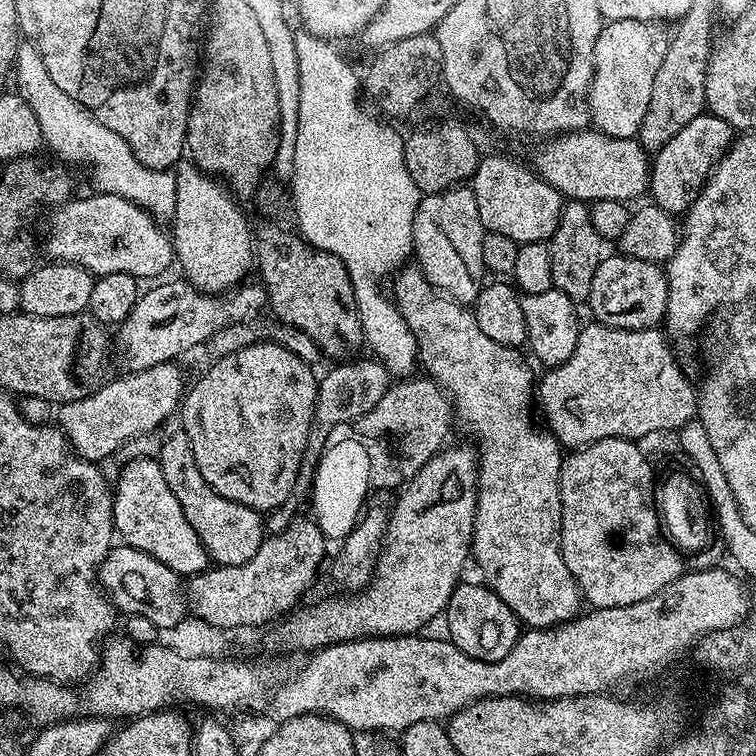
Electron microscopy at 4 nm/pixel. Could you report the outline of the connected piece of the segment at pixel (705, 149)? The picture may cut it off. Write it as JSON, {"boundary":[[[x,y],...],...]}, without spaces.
{"boundary":[[[701,114],[686,122],[686,126],[682,126],[682,130],[678,130],[678,134],[674,134],[674,138],[670,138],[670,142],[662,145],[651,157],[648,177],[651,203],[673,214],[687,212],[694,198],[704,189],[704,183],[708,181],[713,168],[732,145],[733,139],[734,129],[717,116]]]}

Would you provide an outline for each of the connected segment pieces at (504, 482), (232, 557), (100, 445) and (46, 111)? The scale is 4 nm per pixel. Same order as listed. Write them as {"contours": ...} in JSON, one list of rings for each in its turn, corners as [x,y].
{"contours":[[[[405,266],[391,277],[392,292],[390,288],[390,296],[396,305],[396,309],[402,314],[402,318],[406,322],[406,326],[410,326],[410,330],[416,339],[416,347],[418,349],[418,360],[425,368],[427,375],[435,384],[443,388],[445,396],[448,397],[455,419],[477,440],[478,445],[478,471],[476,473],[476,517],[474,518],[474,526],[472,527],[472,550],[470,553],[471,559],[476,560],[476,564],[480,567],[480,572],[483,583],[492,591],[498,594],[498,598],[502,598],[502,602],[506,602],[506,606],[510,606],[510,610],[514,610],[516,617],[520,619],[521,625],[528,628],[553,628],[555,624],[566,624],[569,620],[573,620],[575,616],[581,615],[582,597],[580,587],[574,578],[574,574],[570,574],[570,570],[566,566],[566,562],[560,553],[560,531],[562,530],[562,498],[560,497],[560,462],[562,459],[562,445],[547,427],[541,426],[532,417],[532,408],[534,412],[534,376],[532,380],[532,372],[528,369],[526,361],[520,357],[522,354],[520,348],[507,348],[498,342],[493,342],[491,338],[486,338],[486,334],[482,334],[482,329],[476,321],[475,311],[463,308],[460,304],[455,304],[452,300],[447,300],[444,294],[434,290],[434,286],[429,283],[428,279],[420,273],[419,267]]],[[[176,430],[173,436],[165,438],[158,459],[166,486],[170,486],[174,498],[178,498],[182,514],[186,514],[186,522],[194,526],[209,557],[216,562],[252,560],[254,554],[258,554],[266,535],[265,517],[250,506],[222,498],[209,486],[206,478],[202,478],[202,470],[198,470],[198,462],[194,462],[194,450],[190,450],[190,442],[183,430]]],[[[169,362],[141,372],[128,372],[121,380],[109,379],[101,383],[100,387],[86,398],[59,405],[58,427],[71,444],[72,451],[84,460],[101,462],[100,460],[112,455],[119,447],[121,449],[127,445],[128,441],[143,437],[145,435],[143,432],[150,432],[158,427],[171,412],[173,415],[179,409],[182,397],[185,395],[186,383],[184,384],[184,376],[180,373],[180,366],[179,363]]],[[[27,42],[16,49],[14,65],[15,91],[34,110],[34,118],[38,118],[38,126],[42,130],[42,141],[53,152],[57,161],[65,165],[88,163],[88,172],[92,175],[93,189],[96,192],[116,194],[118,198],[126,198],[137,204],[142,210],[149,212],[157,222],[171,221],[176,205],[176,173],[172,170],[154,170],[142,166],[138,158],[114,134],[114,130],[106,130],[90,110],[83,108],[70,94],[66,94],[50,78],[50,70],[42,62],[38,50]]]]}

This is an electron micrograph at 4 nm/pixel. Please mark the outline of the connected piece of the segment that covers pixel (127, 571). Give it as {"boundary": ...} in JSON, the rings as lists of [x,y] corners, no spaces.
{"boundary":[[[120,542],[109,550],[100,563],[98,579],[105,596],[121,613],[142,614],[142,618],[150,618],[158,629],[174,626],[186,616],[186,588],[182,577],[170,570],[170,566],[162,566],[158,558],[150,558],[150,554],[134,550],[128,544]]]}

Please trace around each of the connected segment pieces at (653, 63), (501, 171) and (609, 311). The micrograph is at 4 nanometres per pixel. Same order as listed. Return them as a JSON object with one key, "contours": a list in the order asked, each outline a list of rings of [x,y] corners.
{"contours":[[[[610,20],[601,27],[592,59],[592,84],[588,87],[586,107],[595,131],[606,136],[630,140],[639,137],[646,106],[654,91],[654,78],[662,67],[669,33],[665,25],[637,20]]],[[[485,155],[470,181],[474,202],[478,202],[478,218],[485,232],[502,234],[518,245],[543,244],[551,240],[566,203],[558,190],[541,179],[529,165],[528,168],[508,156]]],[[[623,254],[605,255],[603,262],[594,270],[594,282],[586,307],[592,311],[591,319],[618,330],[646,330],[657,327],[666,314],[668,278],[659,264],[642,262]]]]}

